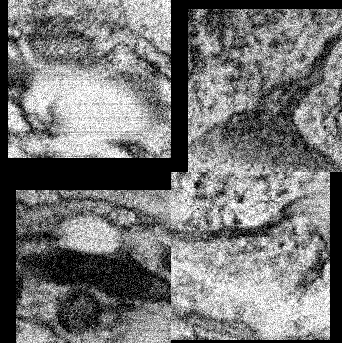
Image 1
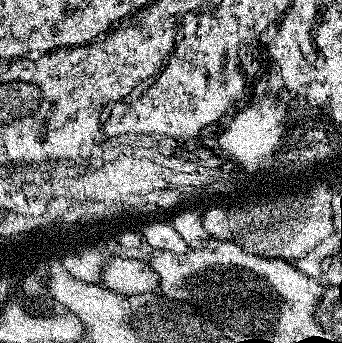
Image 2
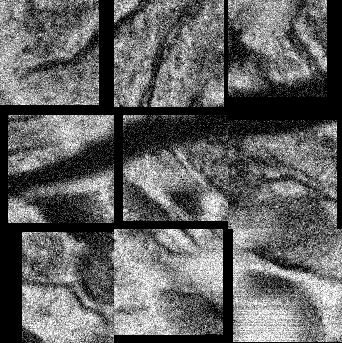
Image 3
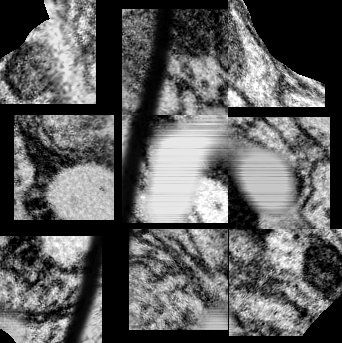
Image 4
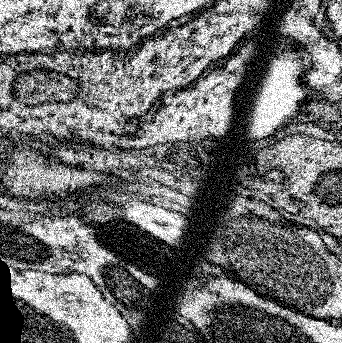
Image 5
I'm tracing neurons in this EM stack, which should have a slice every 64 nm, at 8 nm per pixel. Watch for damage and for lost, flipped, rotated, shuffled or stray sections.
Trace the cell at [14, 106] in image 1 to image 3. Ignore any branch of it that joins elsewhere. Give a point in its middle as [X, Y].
[170, 236]

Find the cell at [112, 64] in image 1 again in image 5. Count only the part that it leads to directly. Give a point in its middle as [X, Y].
[276, 258]

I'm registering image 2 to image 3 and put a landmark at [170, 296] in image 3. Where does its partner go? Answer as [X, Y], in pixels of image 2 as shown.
[161, 299]

